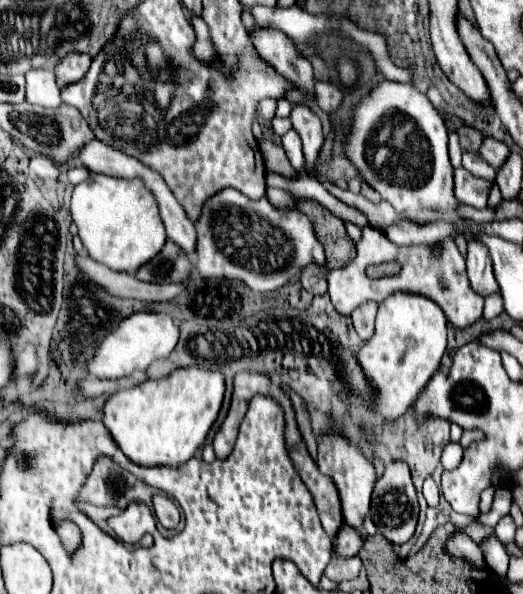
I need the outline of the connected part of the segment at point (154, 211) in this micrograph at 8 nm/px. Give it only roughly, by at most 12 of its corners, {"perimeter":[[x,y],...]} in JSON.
{"perimeter":[[92,175],[72,193],[90,257],[136,273],[166,245],[152,191]]}

